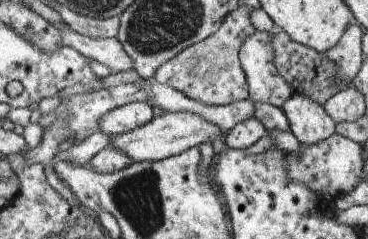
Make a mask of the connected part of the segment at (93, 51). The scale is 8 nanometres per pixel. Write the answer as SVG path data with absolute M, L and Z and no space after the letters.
M65 22L62 23L60 35L62 35L64 46L72 47L90 60L107 66L112 73L130 71L136 67L134 59L126 53L126 49L118 38L95 39L74 31Z

